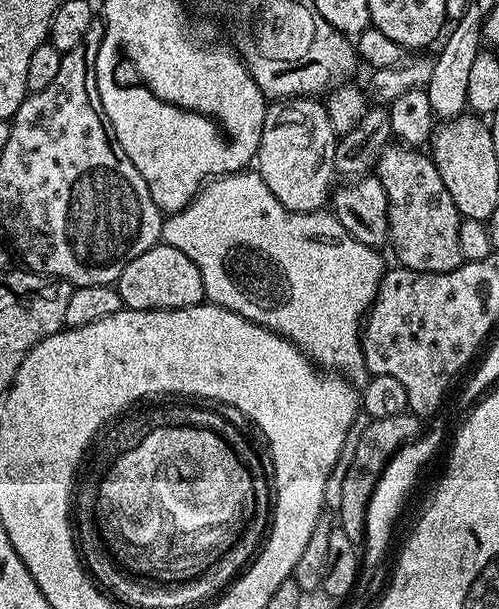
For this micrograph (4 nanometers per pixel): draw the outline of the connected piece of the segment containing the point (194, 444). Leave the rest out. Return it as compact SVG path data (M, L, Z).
M195 424L163 425L160 429L149 428L144 434L142 443L138 443L138 447L121 453L119 457L115 458L107 466L108 474L100 481L100 494L96 497L94 517L98 522L100 536L108 552L129 574L139 575L141 578L151 579L156 583L189 581L192 577L200 574L203 569L210 568L244 534L244 530L248 528L248 522L252 520L258 509L256 506L257 482L252 480L251 468L247 464L244 466L240 462L240 457L241 454L237 450L231 449L227 441L213 429L202 429Z

